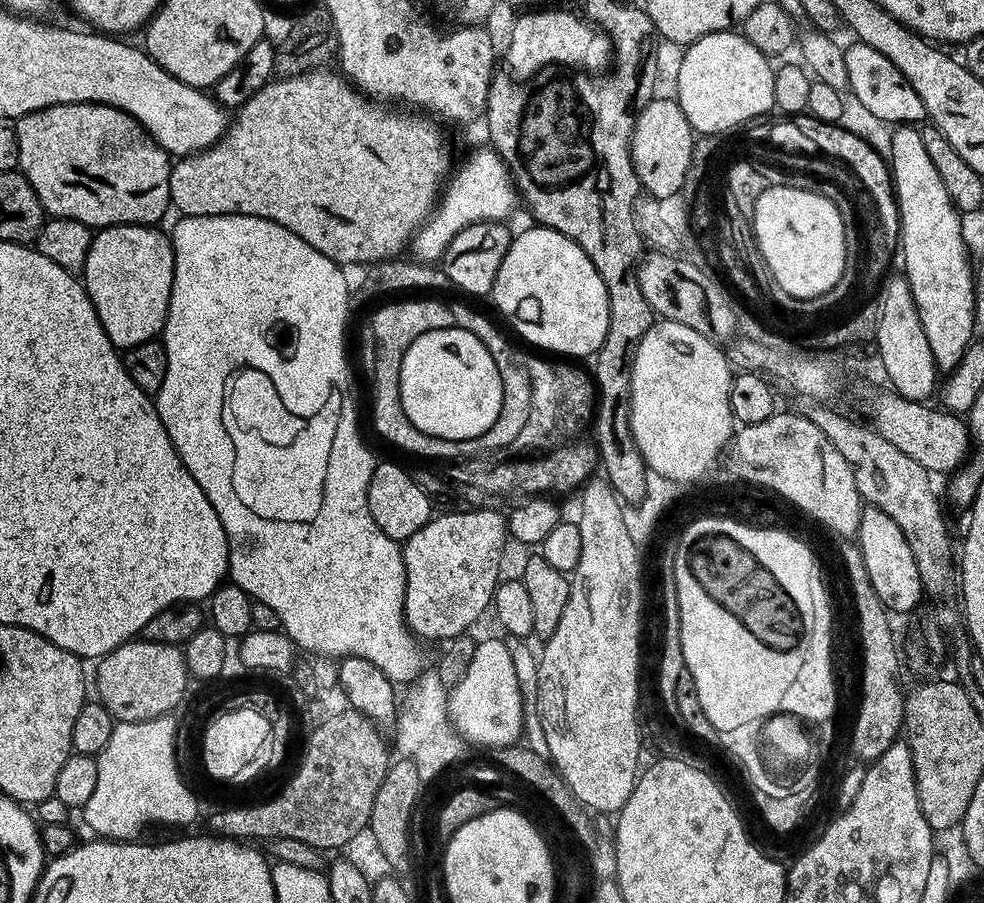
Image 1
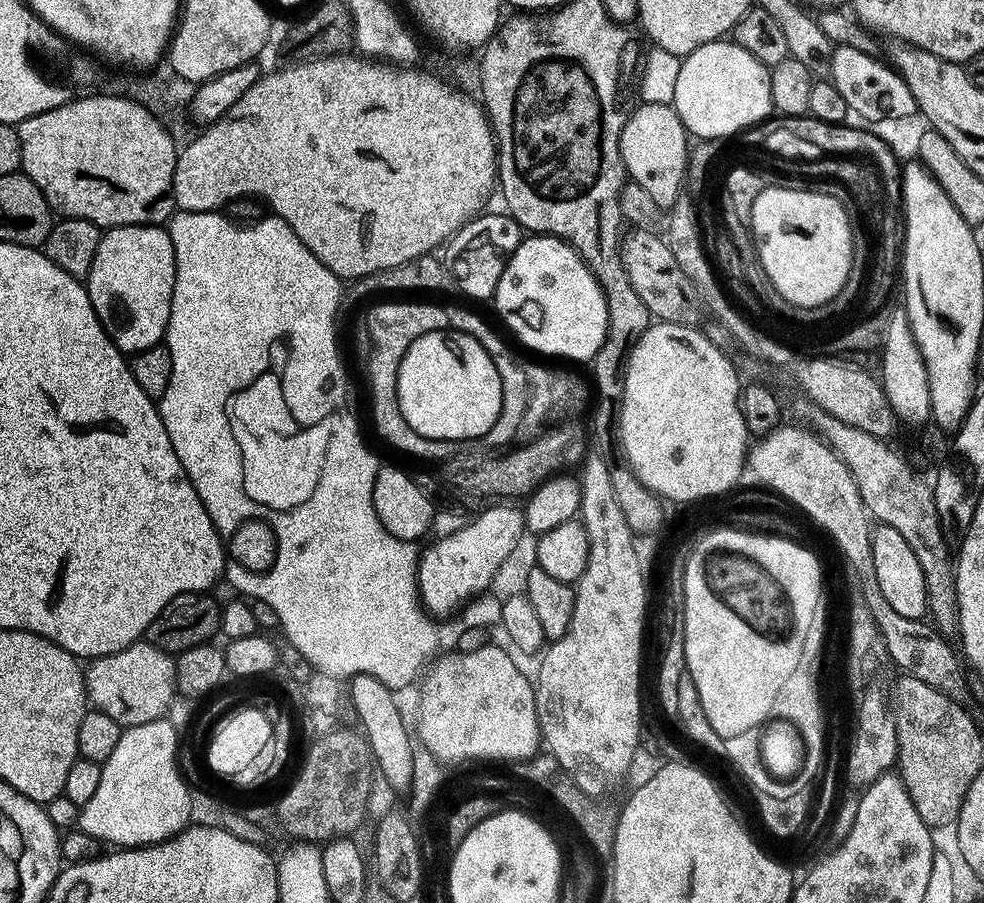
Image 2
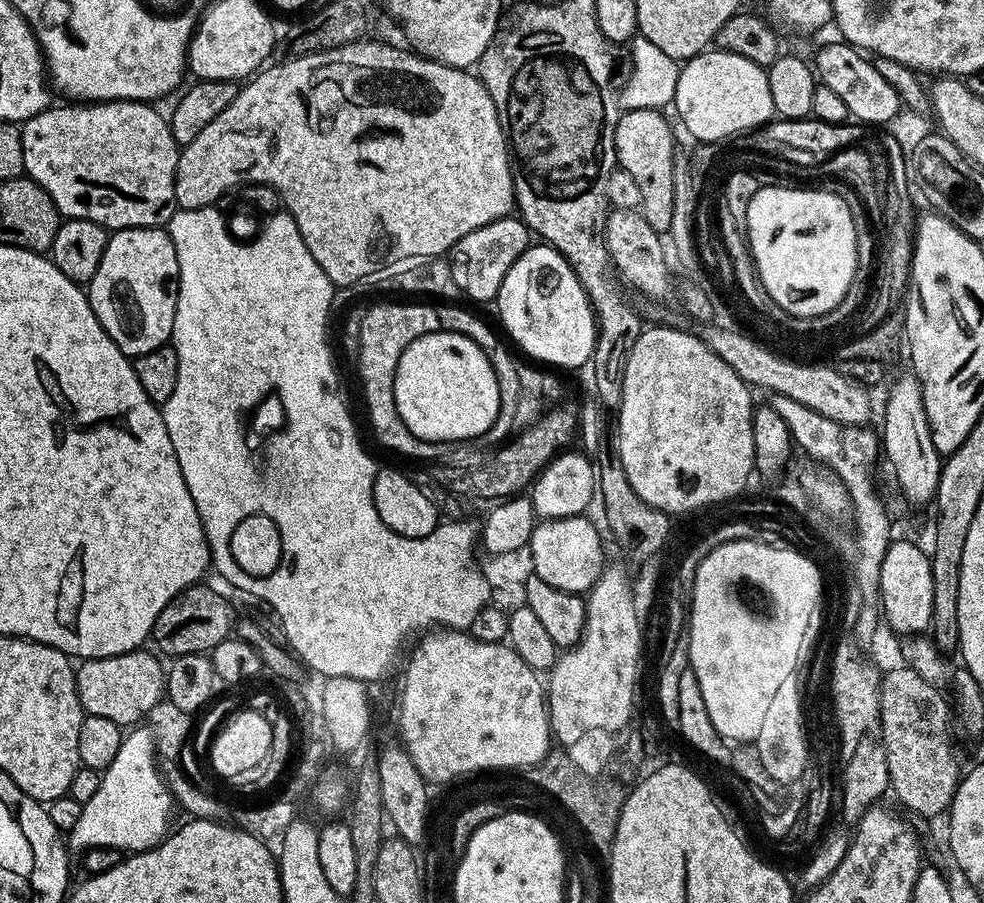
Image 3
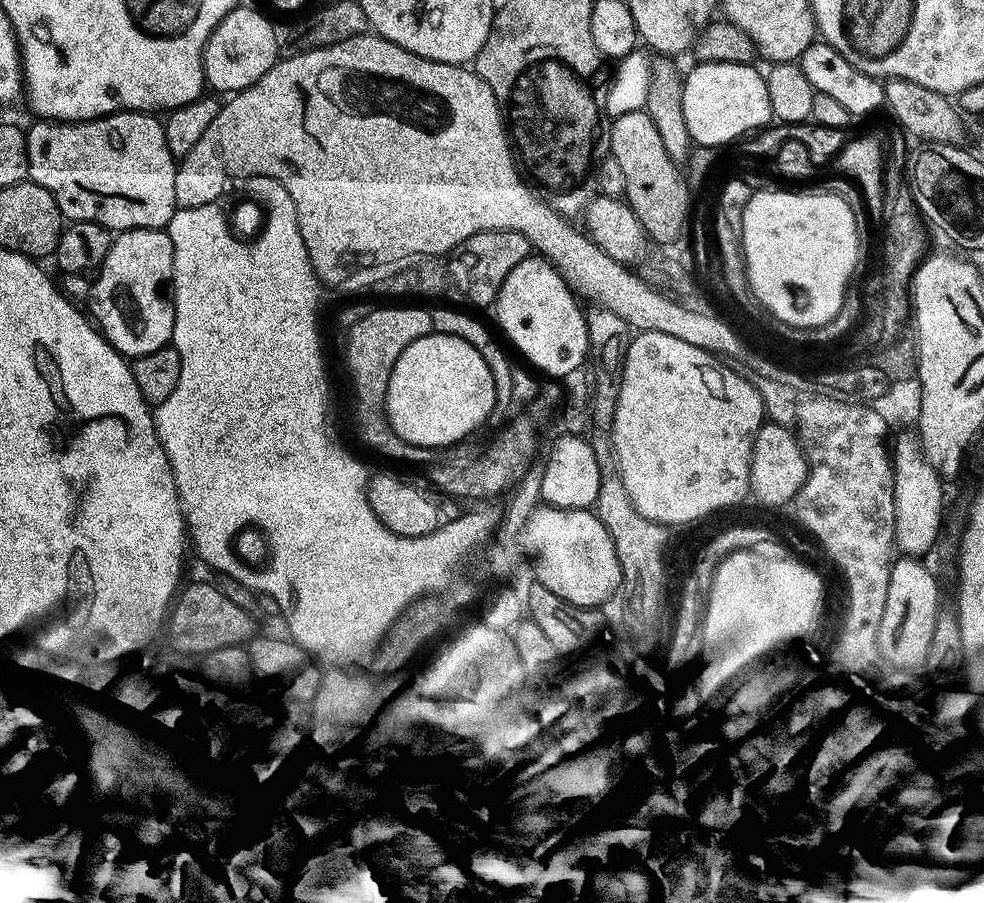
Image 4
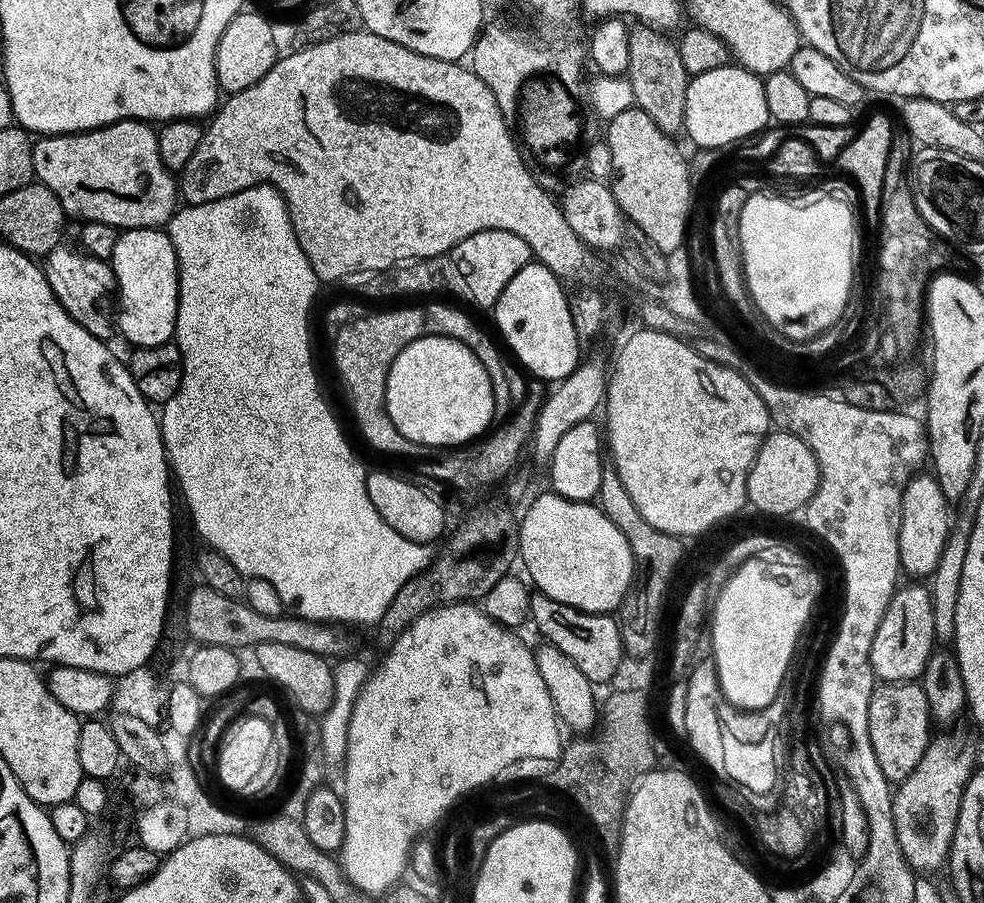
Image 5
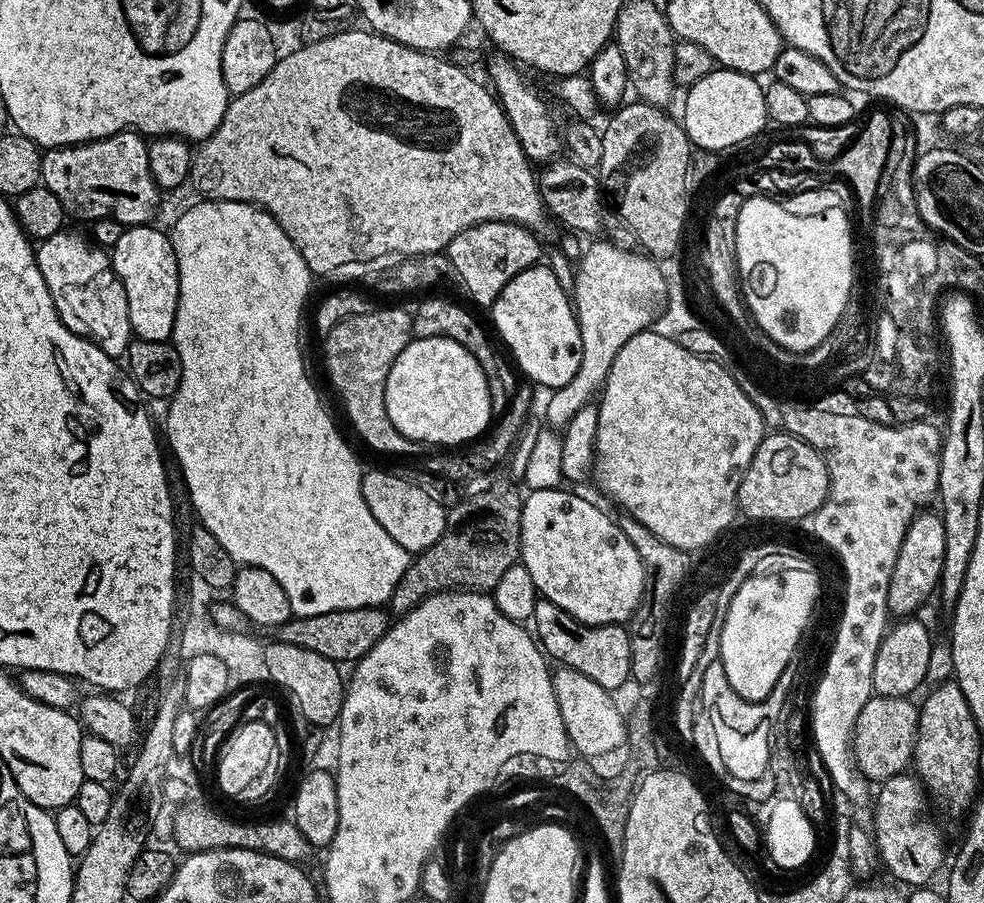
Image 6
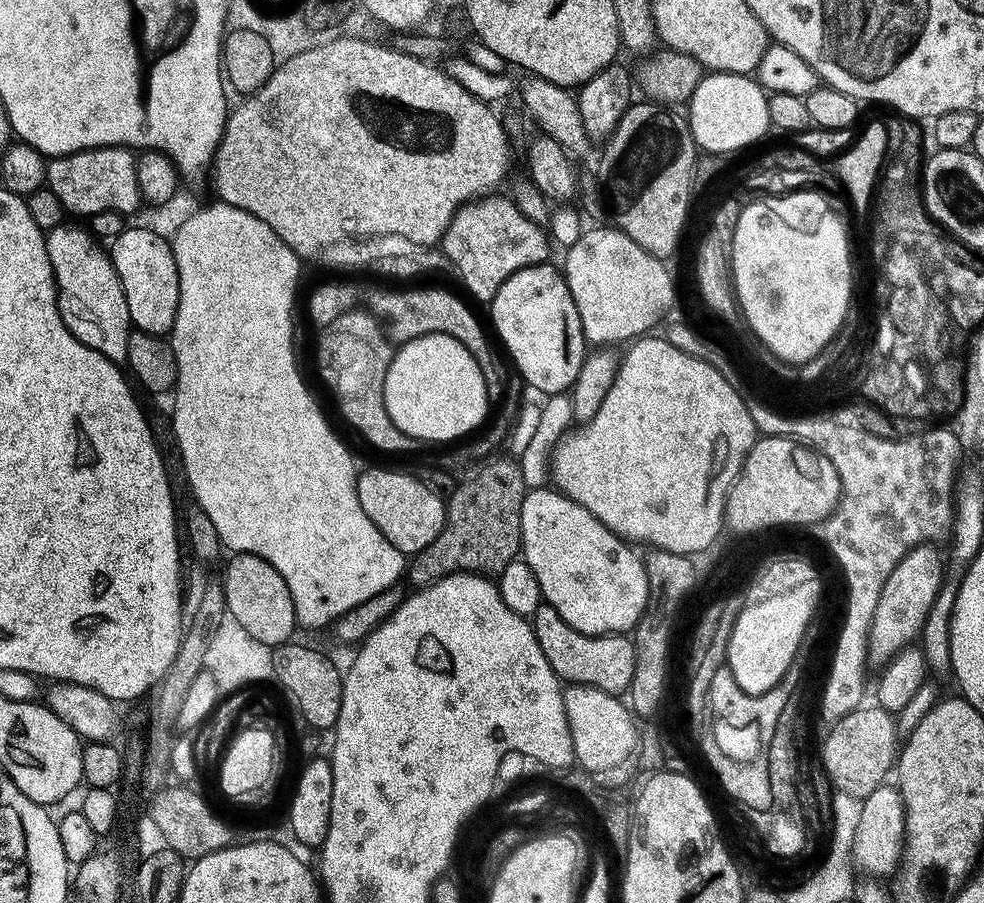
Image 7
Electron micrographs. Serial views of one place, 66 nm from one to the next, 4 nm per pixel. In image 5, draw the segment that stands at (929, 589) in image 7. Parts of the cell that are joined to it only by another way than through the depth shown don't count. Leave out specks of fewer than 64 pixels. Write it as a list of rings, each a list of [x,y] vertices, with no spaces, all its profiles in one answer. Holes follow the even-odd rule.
[[[913,475],[908,485],[904,487],[902,500],[902,514],[900,515],[900,533],[898,534],[898,554],[900,566],[912,578],[928,578],[938,566],[938,558],[946,555],[948,542],[950,543],[950,519],[948,508],[950,501],[944,497],[938,486],[935,475]]]

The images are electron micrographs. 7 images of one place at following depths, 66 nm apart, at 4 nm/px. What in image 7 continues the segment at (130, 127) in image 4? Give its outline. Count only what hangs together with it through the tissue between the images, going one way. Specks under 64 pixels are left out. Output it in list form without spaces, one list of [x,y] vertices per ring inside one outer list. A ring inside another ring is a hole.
[[[87,148],[84,152],[71,152],[69,156],[54,156],[47,161],[46,187],[60,200],[61,206],[69,213],[77,212],[80,216],[91,218],[103,212],[121,214],[135,213],[141,207],[142,197],[136,173],[137,157],[133,149],[121,148]]]

